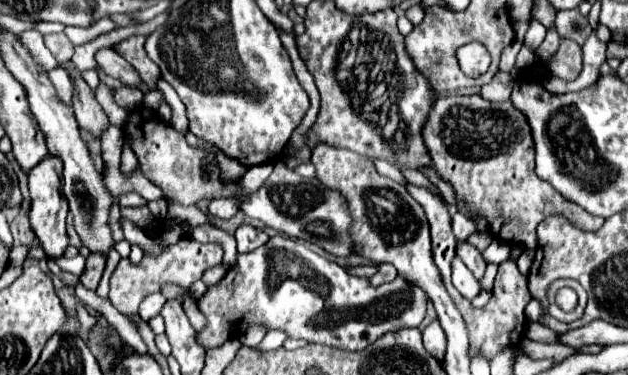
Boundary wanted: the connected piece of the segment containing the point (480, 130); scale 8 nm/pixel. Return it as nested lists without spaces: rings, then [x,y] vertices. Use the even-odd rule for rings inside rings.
[[[479,93],[439,97],[423,127],[423,139],[437,175],[453,187],[459,211],[469,219],[473,215],[485,217],[491,235],[509,245],[535,249],[535,229],[551,213],[565,215],[583,231],[597,231],[605,223],[603,217],[589,215],[537,177],[531,127],[511,99],[487,101]]]

